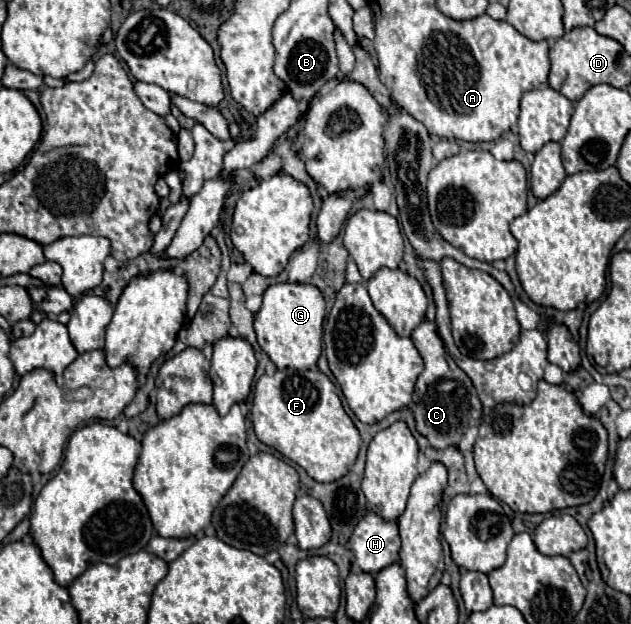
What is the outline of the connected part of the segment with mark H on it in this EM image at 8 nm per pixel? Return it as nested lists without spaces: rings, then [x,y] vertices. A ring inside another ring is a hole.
[[[369,512],[353,530],[349,548],[357,566],[367,574],[379,574],[383,568],[399,562],[401,540],[395,522],[385,522]]]

